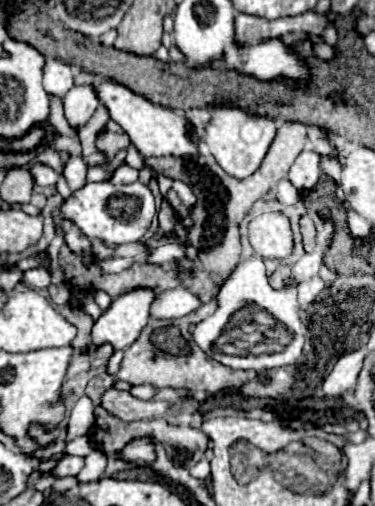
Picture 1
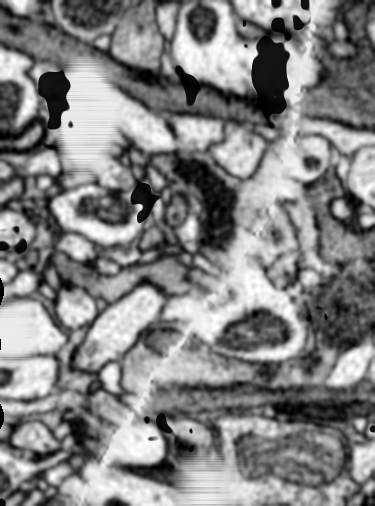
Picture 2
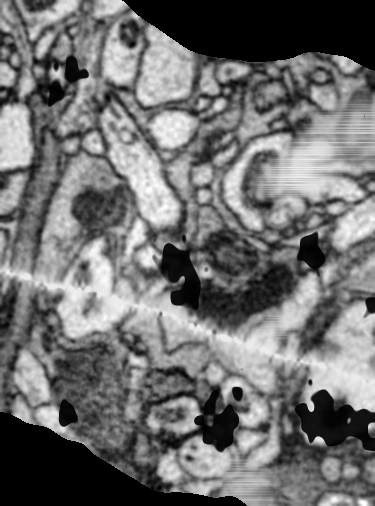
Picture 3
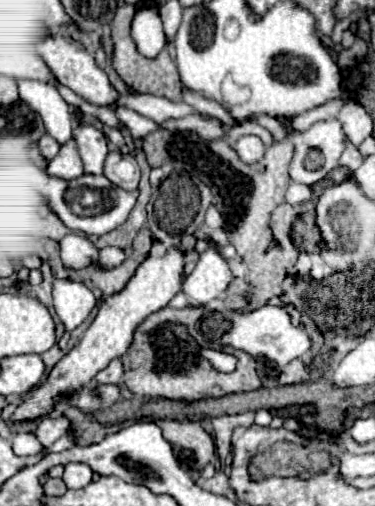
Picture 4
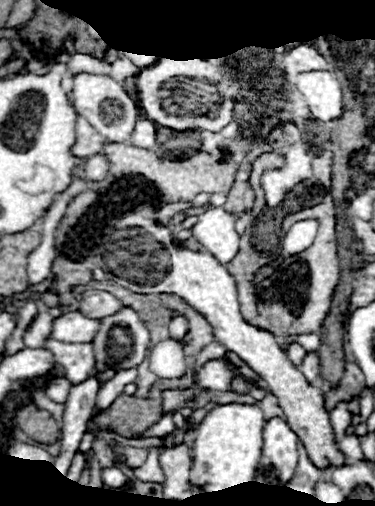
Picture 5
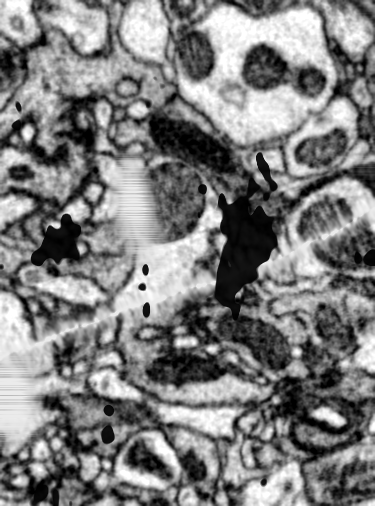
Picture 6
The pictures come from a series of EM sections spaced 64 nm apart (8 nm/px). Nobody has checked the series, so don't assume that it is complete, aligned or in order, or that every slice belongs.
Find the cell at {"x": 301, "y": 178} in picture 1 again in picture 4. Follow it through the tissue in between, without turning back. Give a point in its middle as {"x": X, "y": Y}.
{"x": 318, "y": 150}

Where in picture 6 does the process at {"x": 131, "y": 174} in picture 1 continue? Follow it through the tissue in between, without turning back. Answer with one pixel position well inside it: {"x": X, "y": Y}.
{"x": 108, "y": 210}

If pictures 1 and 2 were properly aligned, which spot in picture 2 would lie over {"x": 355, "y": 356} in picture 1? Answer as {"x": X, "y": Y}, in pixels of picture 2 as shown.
{"x": 357, "y": 351}

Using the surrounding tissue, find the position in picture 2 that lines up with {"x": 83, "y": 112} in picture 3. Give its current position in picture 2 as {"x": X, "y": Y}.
{"x": 84, "y": 396}

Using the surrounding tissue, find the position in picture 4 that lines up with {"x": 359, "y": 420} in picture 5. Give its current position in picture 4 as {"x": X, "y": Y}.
{"x": 50, "y": 449}

